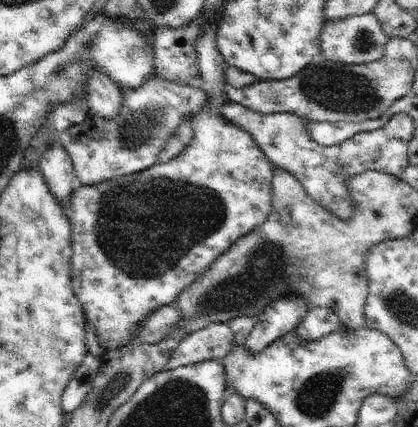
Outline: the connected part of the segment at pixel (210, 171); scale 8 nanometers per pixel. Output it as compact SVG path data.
M206 22L194 44L201 73L198 90L208 94L208 106L193 117L190 146L170 162L157 163L142 172L94 186L81 185L72 192L69 208L72 289L85 318L88 318L86 322L96 330L102 353L133 344L130 338L136 336L136 330L140 330L152 312L172 305L196 278L212 266L212 262L216 262L216 258L261 226L270 215L272 178L276 167L246 130L225 122L222 116L222 106L231 101L224 92L224 74L229 67L216 48L218 25L219 22Z

